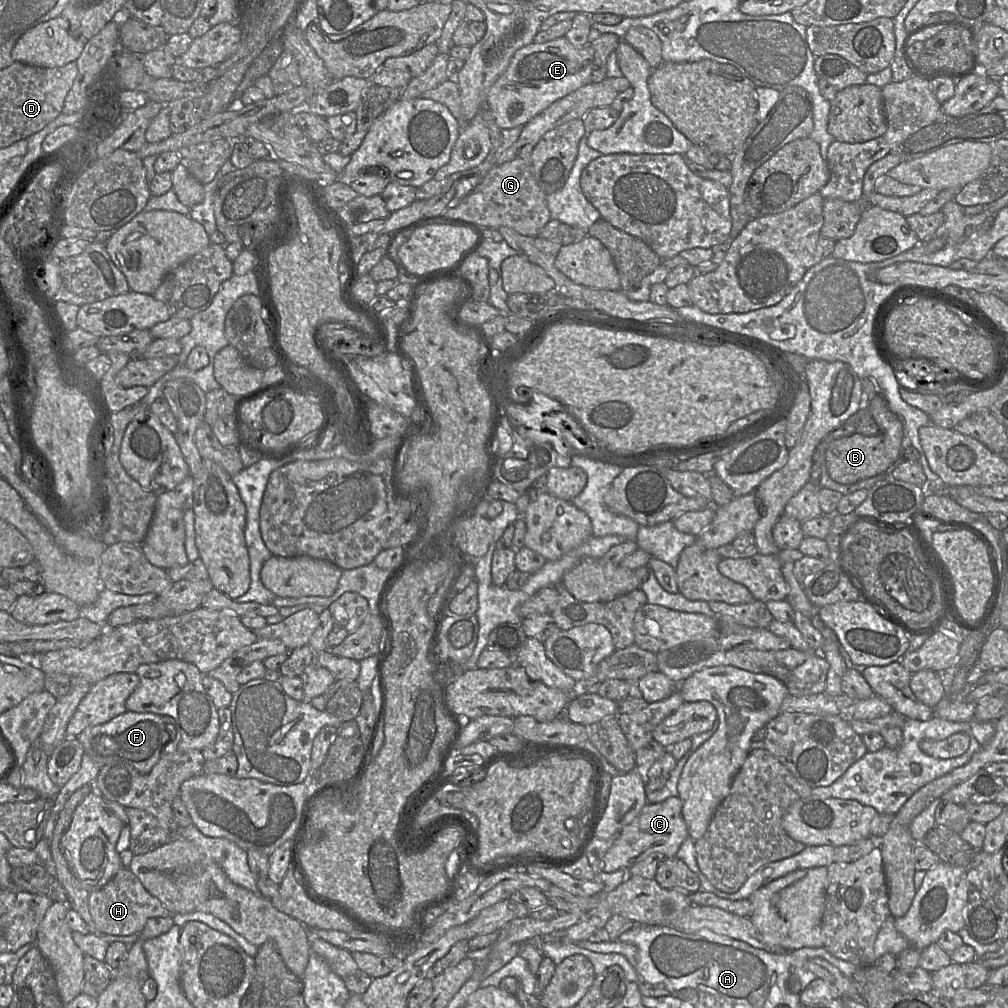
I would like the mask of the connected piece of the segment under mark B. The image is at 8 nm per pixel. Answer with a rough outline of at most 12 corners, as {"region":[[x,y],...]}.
{"region":[[882,394],[864,407],[879,435],[826,443],[840,484],[889,473],[903,458],[902,421]]}

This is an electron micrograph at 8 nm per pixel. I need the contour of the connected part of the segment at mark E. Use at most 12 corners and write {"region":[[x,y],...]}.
{"region":[[565,36],[514,53],[485,105],[524,126],[591,83],[593,52]]}

